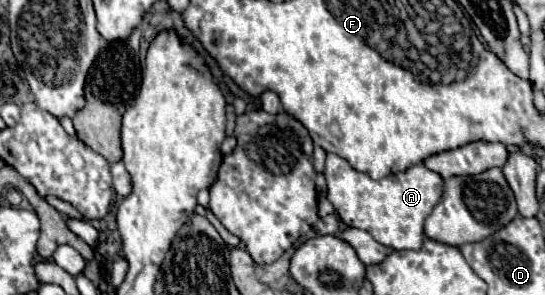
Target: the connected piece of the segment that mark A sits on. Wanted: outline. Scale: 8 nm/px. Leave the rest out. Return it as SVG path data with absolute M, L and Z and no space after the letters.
M329 153L325 161L327 179L327 199L333 203L341 221L349 227L357 227L369 231L375 241L389 249L419 249L425 235L423 235L423 221L439 203L443 179L435 171L427 169L423 163L411 165L405 171L395 175L387 175L379 181L373 181L365 173L359 173L347 165L341 157Z

